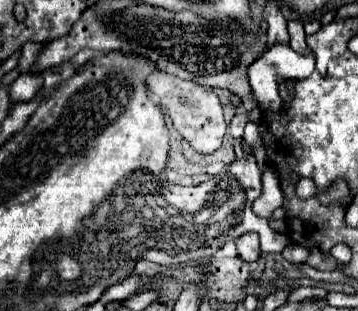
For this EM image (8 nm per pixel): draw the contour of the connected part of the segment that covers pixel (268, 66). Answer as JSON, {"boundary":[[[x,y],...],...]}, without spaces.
{"boundary":[[[289,44],[271,46],[251,68],[249,80],[251,88],[259,100],[261,108],[277,110],[281,106],[281,96],[277,90],[277,80],[283,78],[307,78],[315,70],[313,54],[303,55],[293,52]]]}

